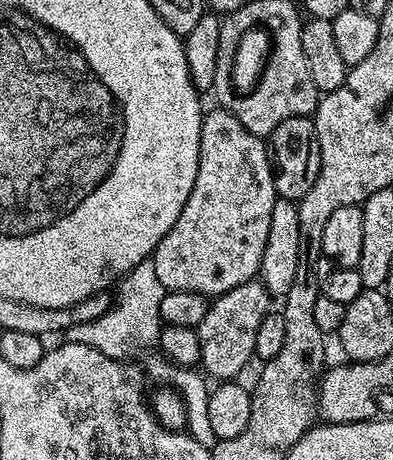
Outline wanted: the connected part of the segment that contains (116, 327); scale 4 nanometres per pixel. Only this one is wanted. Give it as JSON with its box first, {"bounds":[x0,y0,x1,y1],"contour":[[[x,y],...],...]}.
{"bounds":[66,260,165,359],"contour":[[[152,260],[138,263],[120,278],[114,293],[115,303],[106,311],[106,315],[102,315],[102,319],[94,319],[94,323],[70,327],[66,334],[67,343],[82,343],[86,347],[102,351],[102,355],[124,359],[129,356],[128,341],[159,342],[162,328],[160,304],[165,292],[162,282],[154,271]]]}

